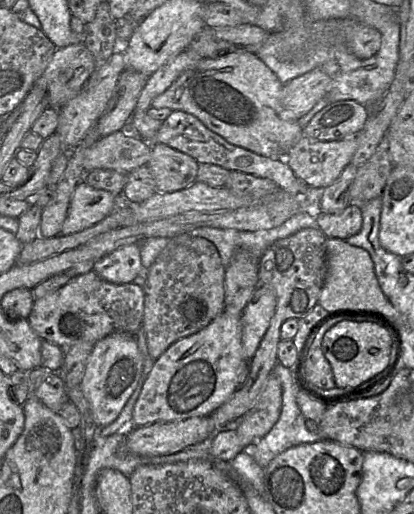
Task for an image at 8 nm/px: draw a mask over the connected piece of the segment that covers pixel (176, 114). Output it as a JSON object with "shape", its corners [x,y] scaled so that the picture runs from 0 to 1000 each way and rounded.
{"shape":[[[415,216],[391,235],[379,261],[360,280],[391,278],[461,304],[478,319],[514,319],[551,333],[580,333],[659,352],[674,368],[720,379],[742,374],[746,360],[725,350],[688,309],[655,309],[551,278],[527,261],[498,249],[473,228],[440,216]]]}

